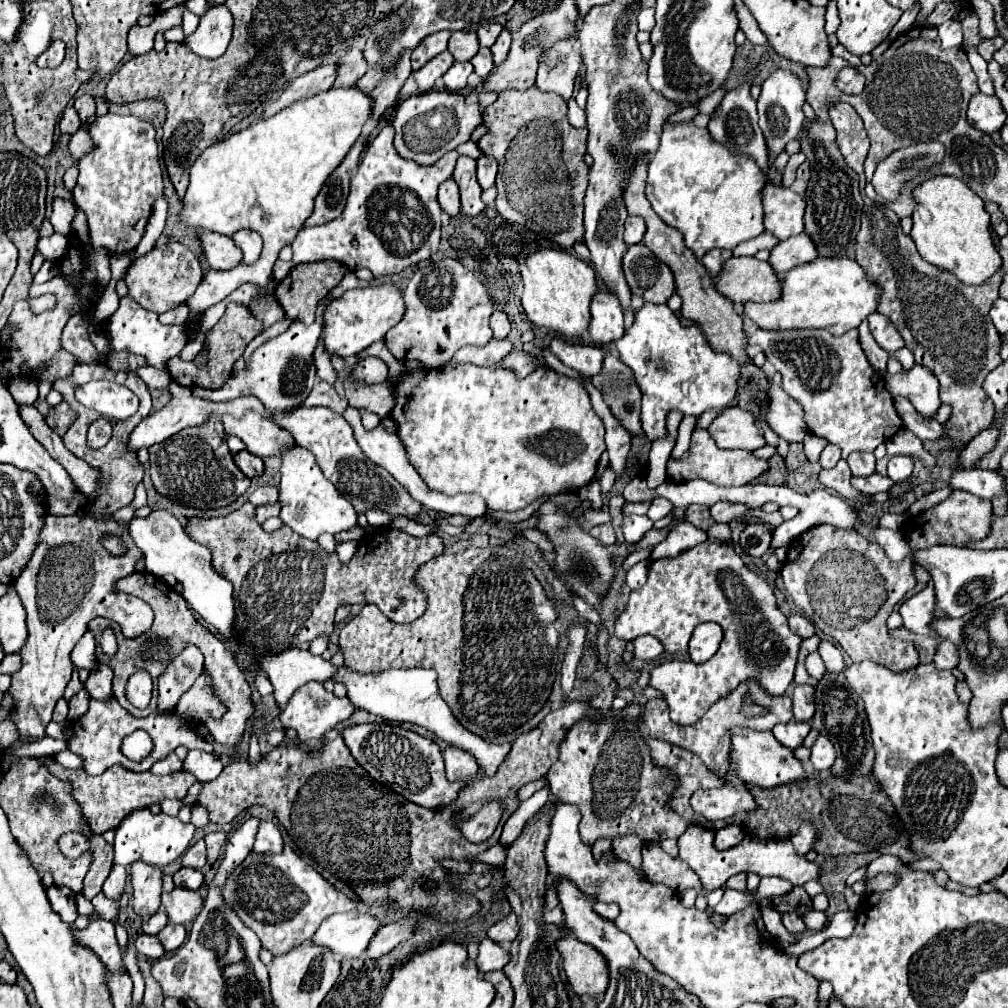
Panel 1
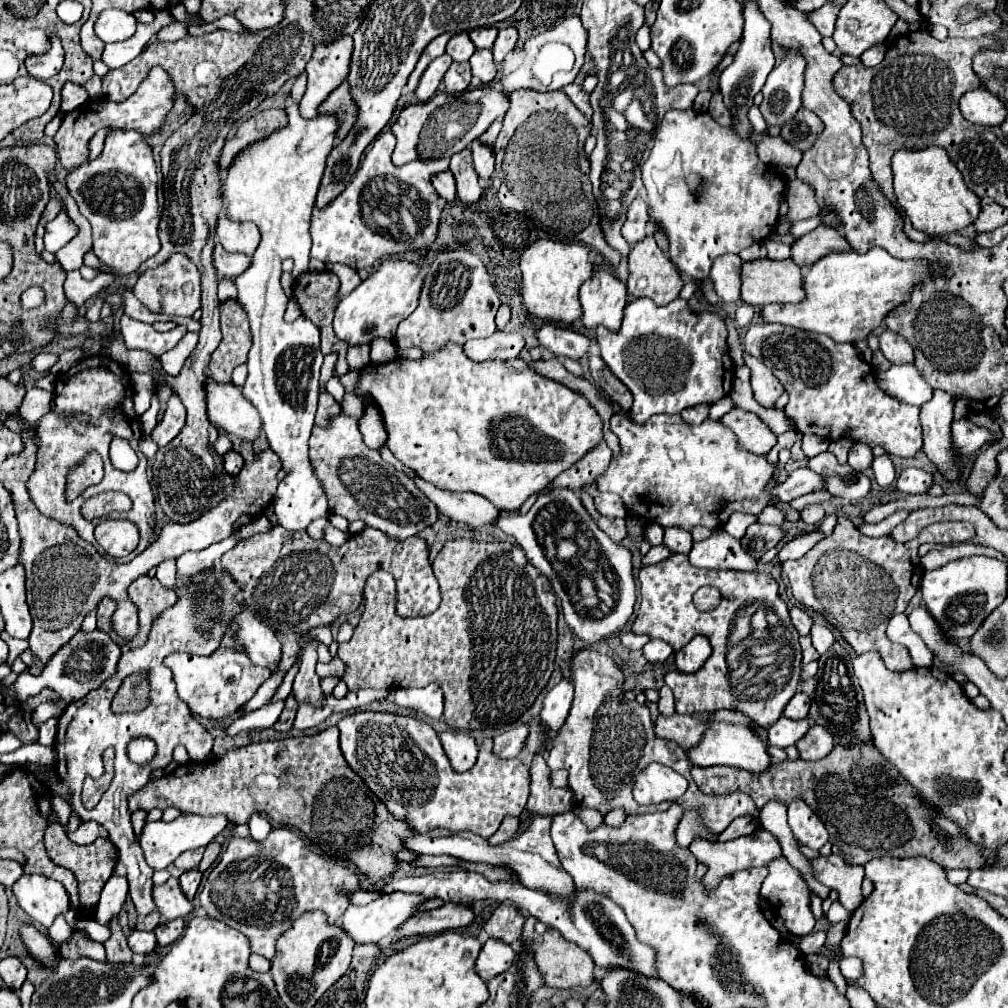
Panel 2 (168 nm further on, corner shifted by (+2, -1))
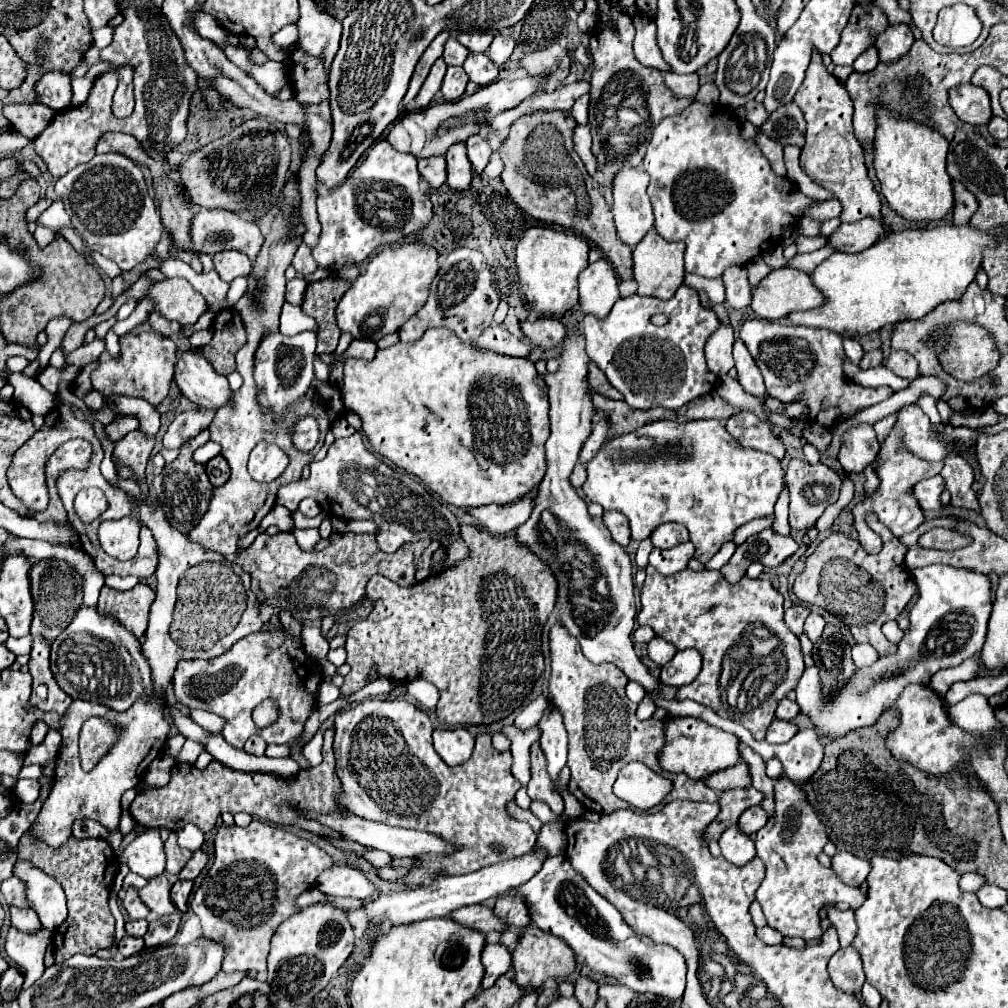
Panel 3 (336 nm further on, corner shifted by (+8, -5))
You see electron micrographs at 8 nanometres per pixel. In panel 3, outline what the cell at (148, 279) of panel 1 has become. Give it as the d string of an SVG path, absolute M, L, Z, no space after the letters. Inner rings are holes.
M164 278L152 282L146 290L146 298L152 298L154 312L180 324L194 324L206 310L206 300L184 278Z

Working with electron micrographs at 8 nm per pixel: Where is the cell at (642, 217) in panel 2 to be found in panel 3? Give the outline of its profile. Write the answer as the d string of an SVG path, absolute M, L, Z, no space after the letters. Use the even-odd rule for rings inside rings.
M622 168L614 178L612 214L618 238L634 248L654 226L650 198L646 194L648 174L636 168Z

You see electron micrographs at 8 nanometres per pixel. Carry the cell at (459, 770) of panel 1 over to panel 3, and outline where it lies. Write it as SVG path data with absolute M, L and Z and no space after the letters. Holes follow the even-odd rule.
M466 728L434 730L434 750L448 766L464 764L474 748L474 736Z

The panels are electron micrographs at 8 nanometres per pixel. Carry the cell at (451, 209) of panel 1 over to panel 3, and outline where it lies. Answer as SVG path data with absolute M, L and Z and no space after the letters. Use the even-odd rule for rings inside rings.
M444 156L418 160L418 172L430 184L430 188L438 190L446 182L446 160L444 160Z

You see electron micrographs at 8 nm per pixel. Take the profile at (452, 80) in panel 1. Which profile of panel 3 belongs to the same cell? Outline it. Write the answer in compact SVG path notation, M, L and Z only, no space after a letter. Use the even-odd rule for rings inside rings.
M448 68L442 88L440 88L444 94L444 100L448 100L448 102L458 100L464 94L466 84L468 84L468 74L462 68Z

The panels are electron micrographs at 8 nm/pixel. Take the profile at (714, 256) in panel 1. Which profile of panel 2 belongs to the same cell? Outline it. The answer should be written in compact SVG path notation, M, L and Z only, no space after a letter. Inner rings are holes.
M724 254L714 262L714 270L710 272L710 278L714 282L716 294L722 298L722 302L738 302L740 300L740 270L742 270L742 258L738 254Z

